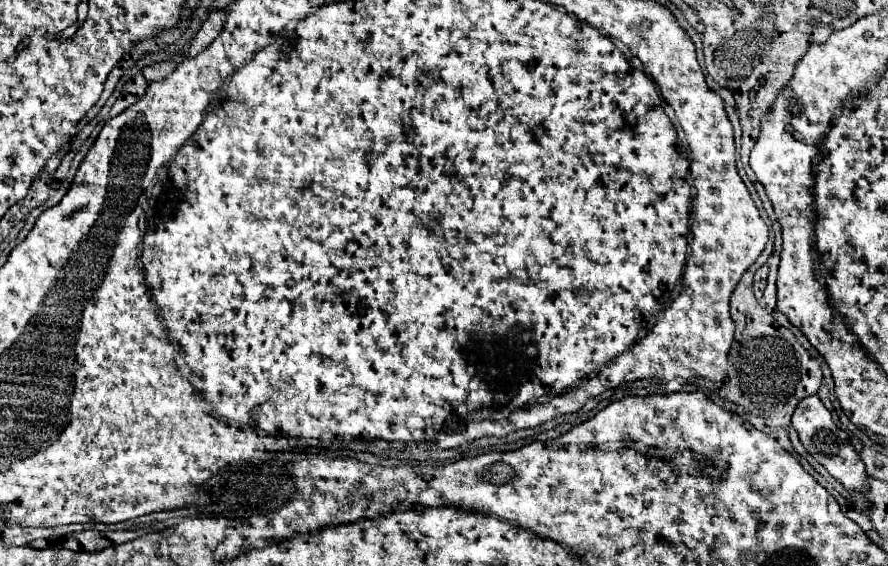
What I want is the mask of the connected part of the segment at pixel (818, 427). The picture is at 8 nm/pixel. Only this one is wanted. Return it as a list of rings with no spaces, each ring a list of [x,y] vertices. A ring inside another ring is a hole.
[[[808,396],[804,400],[800,400],[800,404],[794,410],[792,416],[792,426],[796,428],[800,442],[804,444],[804,448],[828,470],[830,476],[834,476],[846,490],[852,492],[864,492],[868,486],[868,472],[864,468],[864,462],[860,460],[858,452],[854,450],[852,442],[848,440],[848,436],[832,422],[832,414],[828,412],[828,408],[820,402],[818,396]]]

